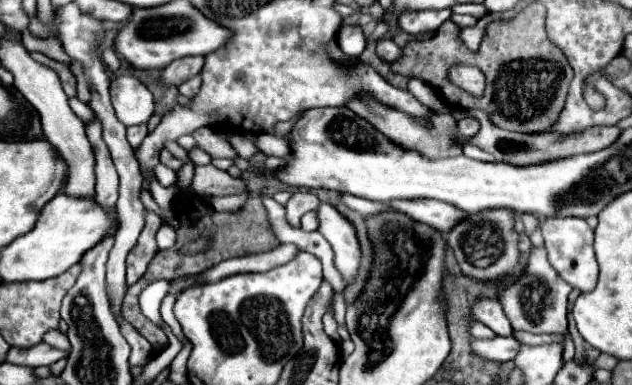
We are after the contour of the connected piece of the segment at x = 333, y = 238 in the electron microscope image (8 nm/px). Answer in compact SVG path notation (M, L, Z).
M320 203L318 217L320 217L318 231L322 231L322 235L328 239L328 243L334 249L336 269L342 273L346 283L352 283L360 267L360 247L358 247L358 239L352 223L346 221L328 203Z

